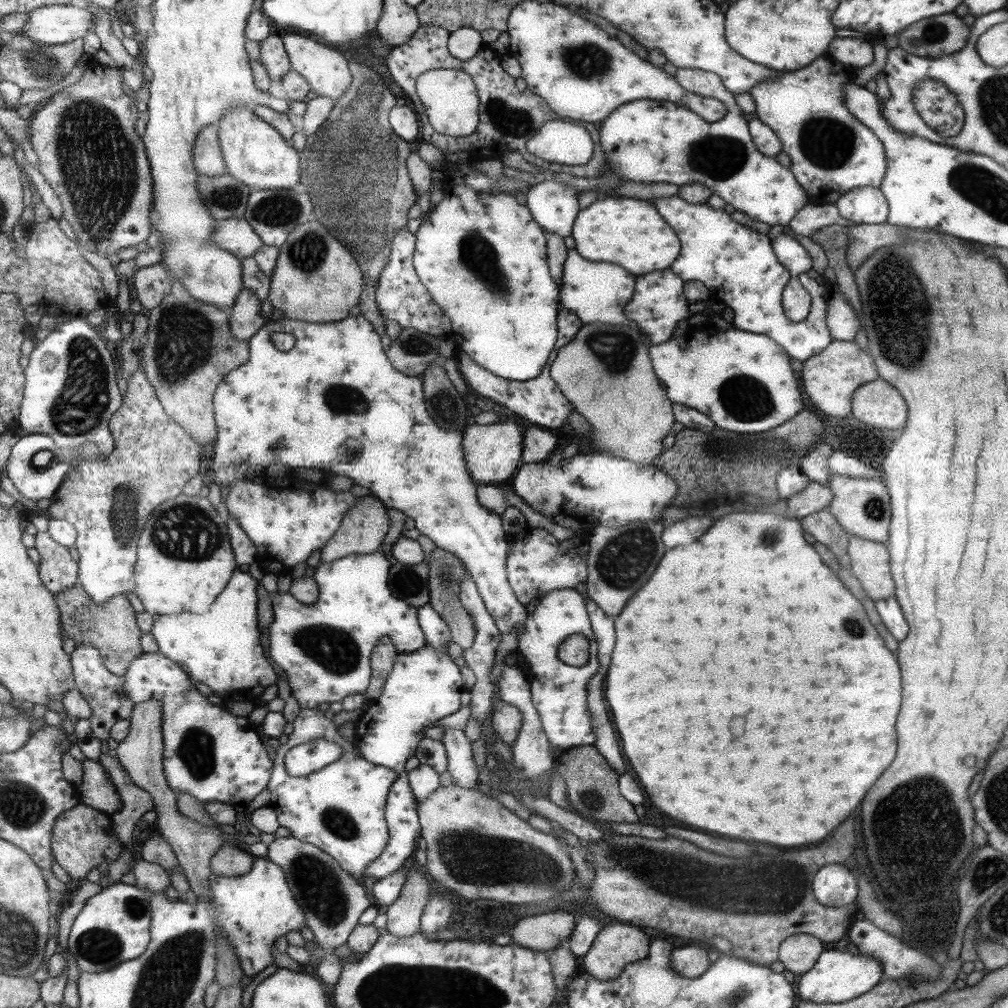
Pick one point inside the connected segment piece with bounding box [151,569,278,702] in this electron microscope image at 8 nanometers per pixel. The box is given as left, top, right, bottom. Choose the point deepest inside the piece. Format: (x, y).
(221, 648)

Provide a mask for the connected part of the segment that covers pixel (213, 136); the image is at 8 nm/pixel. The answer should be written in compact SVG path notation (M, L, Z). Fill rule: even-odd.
M217 123L208 125L198 134L197 141L194 142L193 158L194 166L200 175L217 177L228 173L221 151Z

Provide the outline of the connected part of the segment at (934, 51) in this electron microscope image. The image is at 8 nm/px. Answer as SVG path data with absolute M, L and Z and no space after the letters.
M954 12L924 18L909 28L900 34L898 46L922 58L954 54L969 44L970 28Z

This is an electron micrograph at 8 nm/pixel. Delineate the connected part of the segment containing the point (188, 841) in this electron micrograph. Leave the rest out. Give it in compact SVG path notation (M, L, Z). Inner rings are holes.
M150 698L146 702L140 702L133 706L130 722L130 736L120 743L118 757L122 760L124 768L128 769L130 778L134 785L142 787L154 800L156 808L154 812L158 815L153 828L165 839L165 842L175 853L179 866L191 887L191 891L210 902L212 860L217 851L223 846L225 836L220 828L205 826L182 815L177 807L177 794L170 789L169 782L164 777L165 743L162 734L161 704L158 700Z

